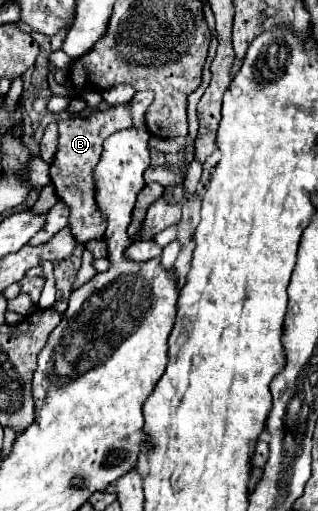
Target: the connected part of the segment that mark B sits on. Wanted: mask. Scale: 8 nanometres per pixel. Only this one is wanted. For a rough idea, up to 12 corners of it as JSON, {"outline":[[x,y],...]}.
{"outline":[[129,104],[59,122],[51,182],[83,244],[103,238],[91,174]]}

